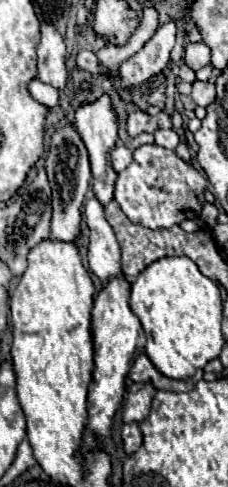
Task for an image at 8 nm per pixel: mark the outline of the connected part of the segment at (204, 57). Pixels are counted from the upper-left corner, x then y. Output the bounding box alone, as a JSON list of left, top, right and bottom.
[184,43,212,71]

